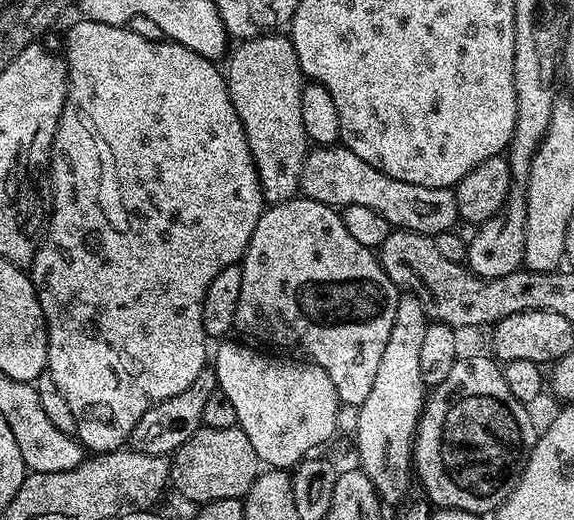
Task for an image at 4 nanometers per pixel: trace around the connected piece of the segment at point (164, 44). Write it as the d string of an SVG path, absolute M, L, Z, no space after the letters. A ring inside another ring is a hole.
M82 18L76 21L67 32L67 97L51 147L49 219L35 257L31 259L29 275L47 323L46 375L57 382L57 390L61 390L69 410L73 410L73 418L77 421L75 436L79 443L96 454L122 449L130 441L133 426L141 422L141 414L165 402L165 398L173 398L173 394L181 394L181 390L193 386L197 374L208 367L209 337L203 325L205 290L225 266L242 261L265 201L241 118L237 118L237 110L233 110L229 98L226 75L216 61L201 58L201 54L193 54L193 50L166 38L150 40L134 32L131 26L109 26Z

